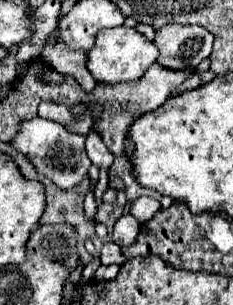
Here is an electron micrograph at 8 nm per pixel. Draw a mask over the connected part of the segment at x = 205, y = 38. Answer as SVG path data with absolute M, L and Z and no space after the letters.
M164 26L156 30L154 44L160 50L156 62L168 70L196 68L212 52L214 36L202 26Z

